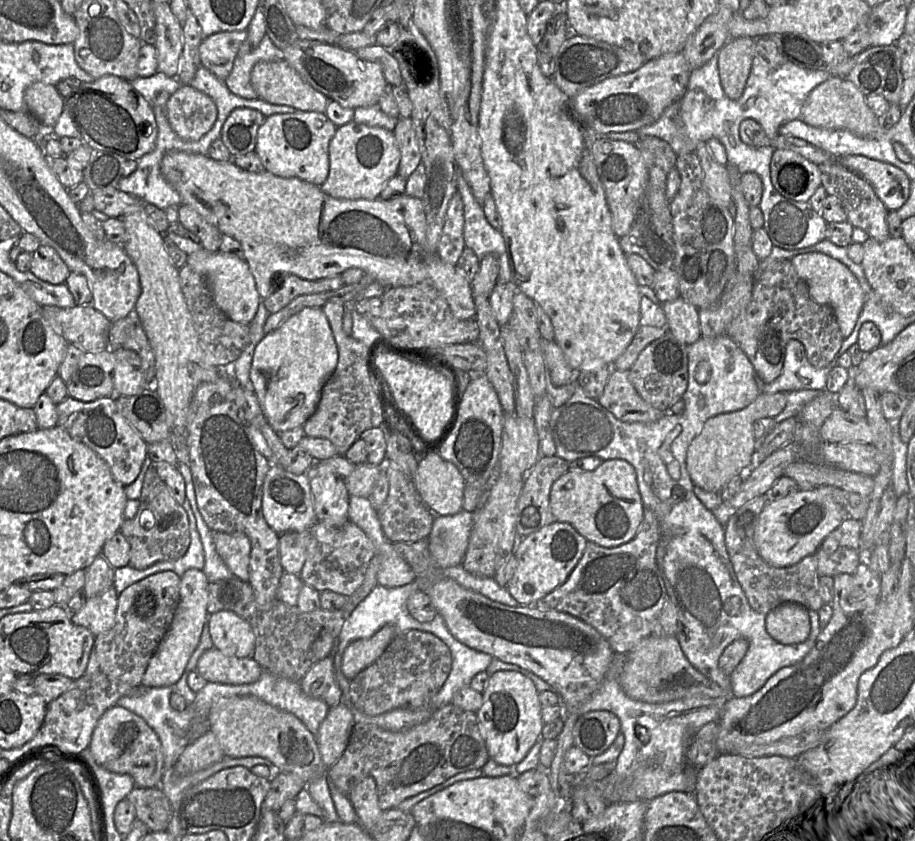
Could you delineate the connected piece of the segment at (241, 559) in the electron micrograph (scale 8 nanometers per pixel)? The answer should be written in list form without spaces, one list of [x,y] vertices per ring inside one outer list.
[[[212,532],[212,540],[231,573],[244,582],[249,580],[251,542],[243,533]]]

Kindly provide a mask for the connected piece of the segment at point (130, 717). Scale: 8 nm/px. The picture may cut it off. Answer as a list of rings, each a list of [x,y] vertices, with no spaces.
[[[118,705],[108,709],[93,730],[89,749],[99,766],[117,774],[130,775],[135,787],[159,786],[164,774],[162,746],[157,734],[135,713]]]

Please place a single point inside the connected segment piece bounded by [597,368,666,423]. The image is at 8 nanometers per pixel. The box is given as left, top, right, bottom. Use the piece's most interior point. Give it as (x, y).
(619, 397)

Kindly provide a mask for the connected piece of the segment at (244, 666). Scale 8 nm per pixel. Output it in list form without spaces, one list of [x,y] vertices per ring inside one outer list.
[[[215,647],[200,656],[195,670],[208,682],[229,685],[254,683],[262,673],[252,657],[238,658]]]

